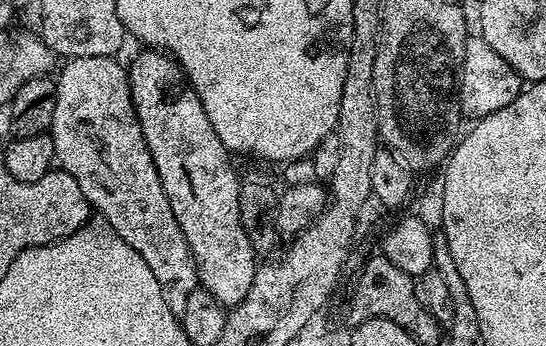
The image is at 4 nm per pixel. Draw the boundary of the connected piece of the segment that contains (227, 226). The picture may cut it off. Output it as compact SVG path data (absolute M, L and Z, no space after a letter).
M152 48L142 51L127 66L139 126L155 160L163 192L167 192L171 212L175 212L175 220L183 228L197 266L200 289L211 292L221 306L232 308L251 292L259 265L259 258L253 255L254 239L246 232L239 212L242 179L237 178L231 152L211 128L199 96L176 58Z

